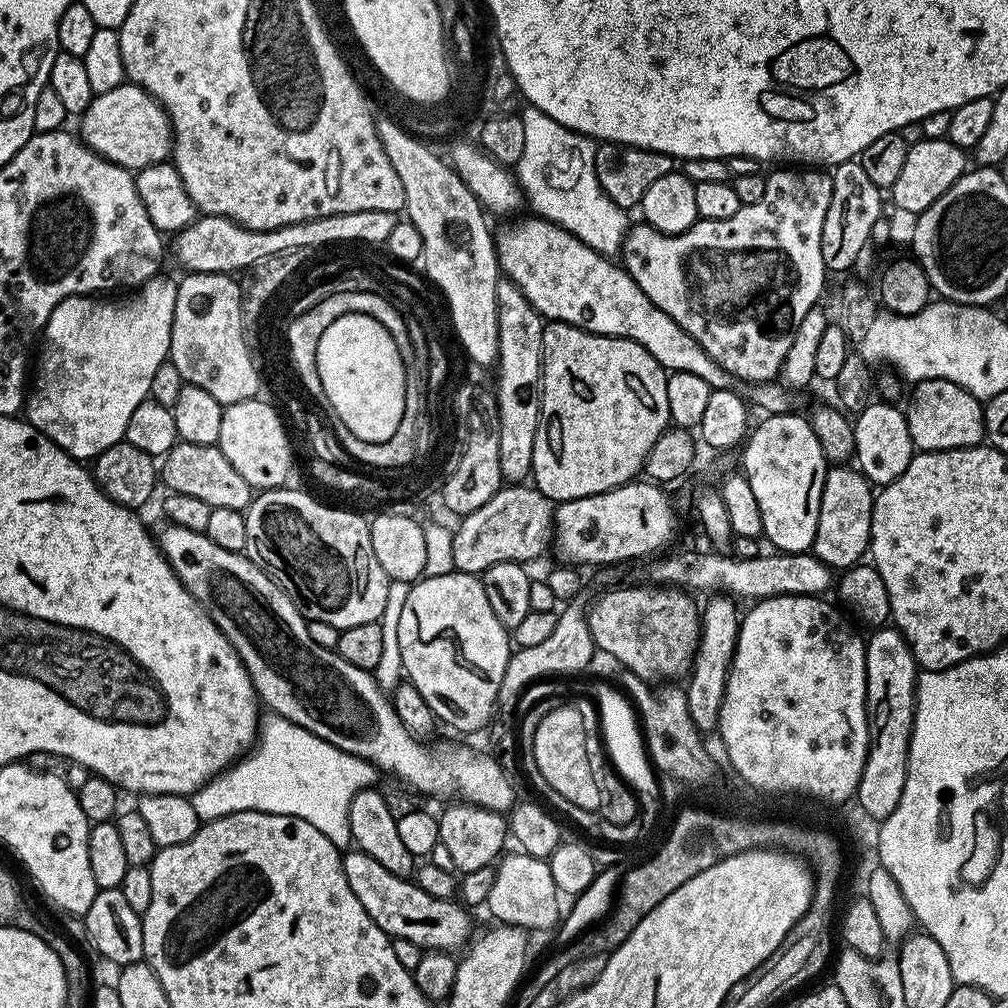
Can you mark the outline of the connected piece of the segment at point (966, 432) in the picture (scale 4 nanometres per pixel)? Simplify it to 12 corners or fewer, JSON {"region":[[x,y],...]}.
{"region":[[920,380],[904,413],[915,449],[979,447],[981,401]]}

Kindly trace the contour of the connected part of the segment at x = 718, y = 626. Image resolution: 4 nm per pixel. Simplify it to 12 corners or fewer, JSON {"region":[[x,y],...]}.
{"region":[[711,595],[686,684],[702,734],[719,727],[740,632],[735,599]]}

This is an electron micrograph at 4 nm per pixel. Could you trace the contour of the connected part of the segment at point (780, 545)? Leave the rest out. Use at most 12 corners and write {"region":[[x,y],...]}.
{"region":[[807,415],[743,445],[763,539],[806,552],[829,462]]}

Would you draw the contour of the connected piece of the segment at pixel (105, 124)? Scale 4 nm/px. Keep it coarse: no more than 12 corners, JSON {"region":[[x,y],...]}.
{"region":[[134,83],[95,93],[88,149],[123,168],[171,157],[172,121]]}

